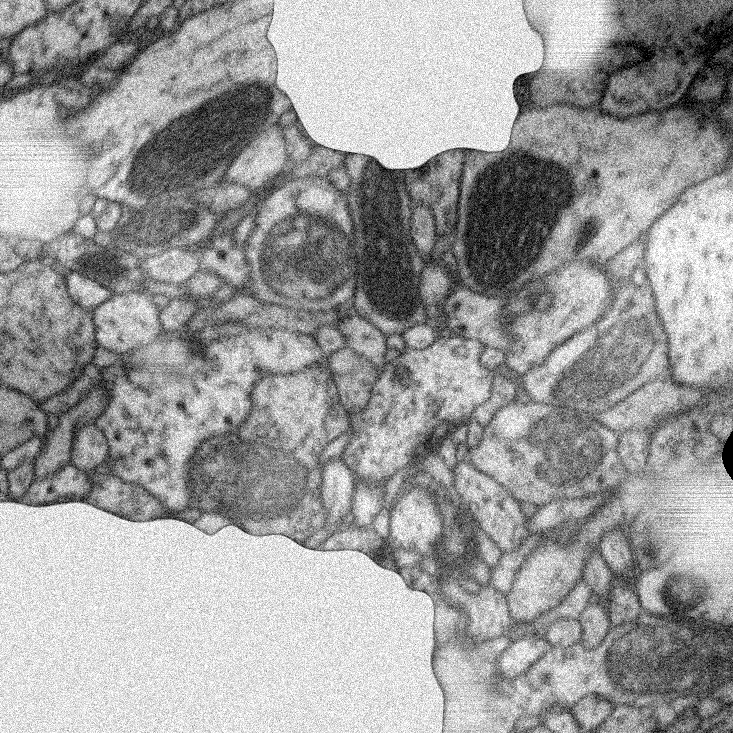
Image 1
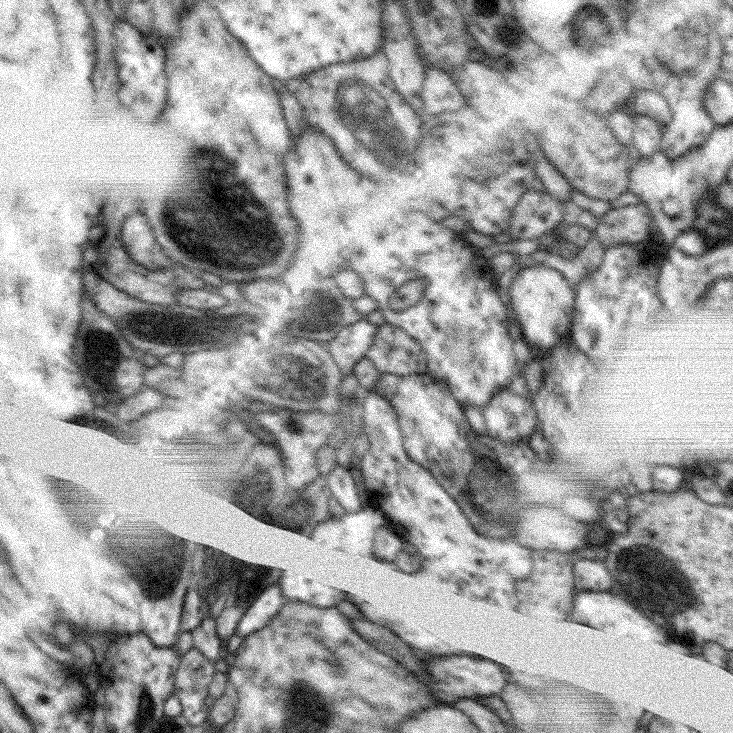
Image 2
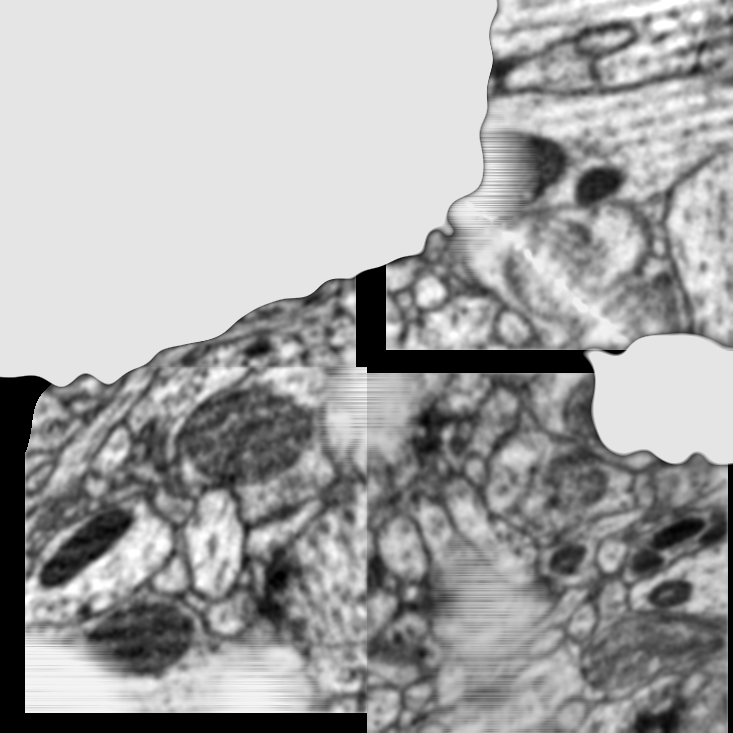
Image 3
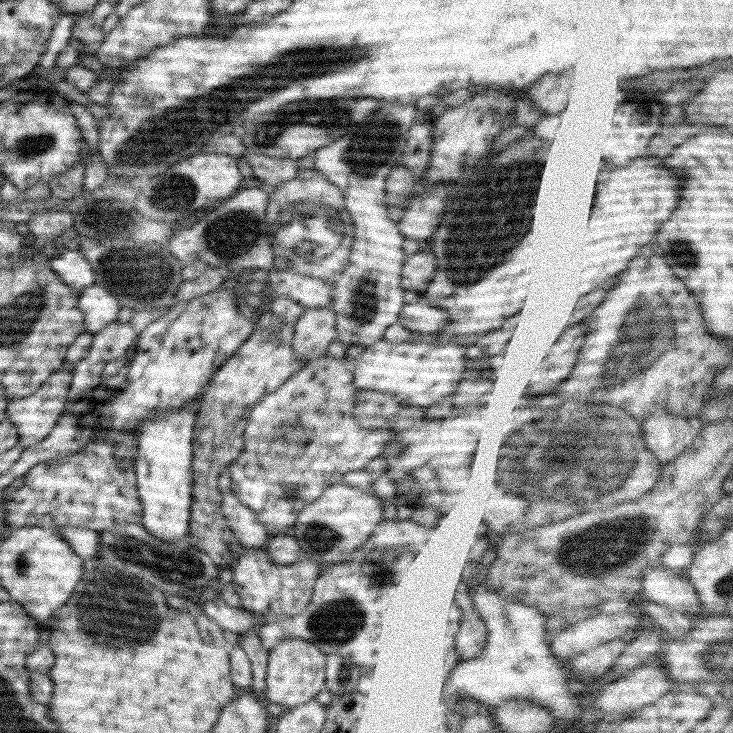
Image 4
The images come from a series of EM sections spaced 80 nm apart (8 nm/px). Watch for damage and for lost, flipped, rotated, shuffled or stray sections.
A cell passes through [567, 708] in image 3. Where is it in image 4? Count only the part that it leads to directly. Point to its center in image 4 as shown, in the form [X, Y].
[650, 684]

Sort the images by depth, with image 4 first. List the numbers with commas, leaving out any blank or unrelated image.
4, 2, 1, 3

